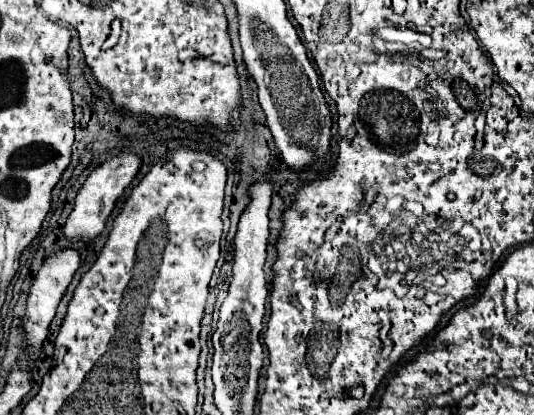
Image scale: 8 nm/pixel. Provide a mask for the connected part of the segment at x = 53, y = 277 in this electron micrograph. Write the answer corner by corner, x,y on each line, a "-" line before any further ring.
67,248
67,250
53,252
51,256
47,256
43,268
37,272
33,286
31,286
31,292
29,292
29,300
27,300
27,310
25,310
27,320
23,322
23,330
27,332
27,342
31,346
29,348
31,354
41,354
41,344
43,344
45,336
49,334
49,324
55,316
55,308
61,302
61,298
63,298
69,282
73,280
73,274
77,272
77,268
79,268
79,252

